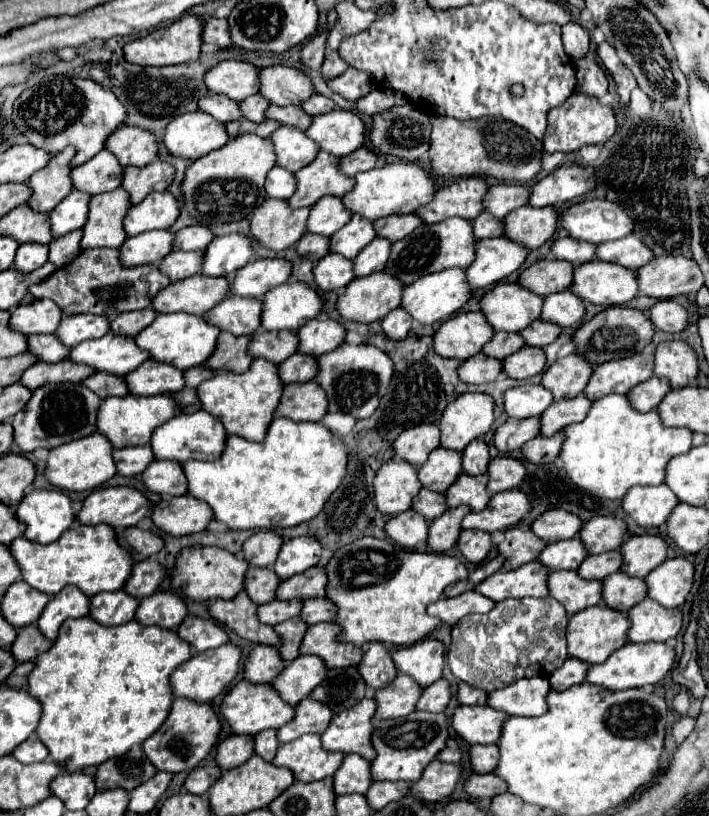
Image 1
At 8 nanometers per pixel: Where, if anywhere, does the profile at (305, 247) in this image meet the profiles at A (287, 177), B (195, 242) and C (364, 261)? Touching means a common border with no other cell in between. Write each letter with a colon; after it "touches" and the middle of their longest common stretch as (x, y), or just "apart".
A: apart
B: apart
C: apart

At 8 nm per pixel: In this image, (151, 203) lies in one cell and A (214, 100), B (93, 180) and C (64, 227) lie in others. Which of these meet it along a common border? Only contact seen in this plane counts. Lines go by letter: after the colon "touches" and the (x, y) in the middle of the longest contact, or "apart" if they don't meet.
A: apart
B: apart
C: apart

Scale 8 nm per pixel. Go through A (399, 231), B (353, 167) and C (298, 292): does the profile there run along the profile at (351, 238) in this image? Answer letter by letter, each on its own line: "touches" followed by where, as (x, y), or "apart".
A: touches (375, 228)
B: apart
C: apart

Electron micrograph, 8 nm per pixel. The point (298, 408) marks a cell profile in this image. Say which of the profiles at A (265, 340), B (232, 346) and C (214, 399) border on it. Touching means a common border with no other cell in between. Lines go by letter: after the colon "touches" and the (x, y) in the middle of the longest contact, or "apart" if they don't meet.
A: apart
B: apart
C: touches (279, 400)

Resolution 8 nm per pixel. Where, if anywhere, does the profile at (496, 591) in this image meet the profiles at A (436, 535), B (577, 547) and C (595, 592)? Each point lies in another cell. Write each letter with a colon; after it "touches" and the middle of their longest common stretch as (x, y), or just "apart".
A: apart
B: touches (543, 564)
C: touches (547, 583)

